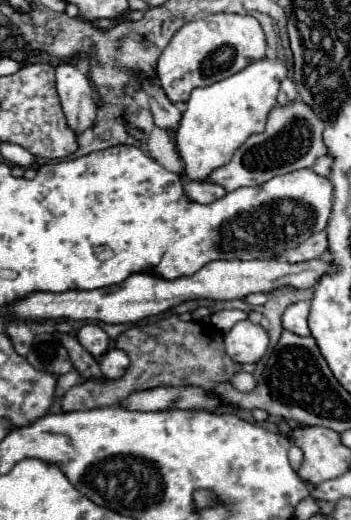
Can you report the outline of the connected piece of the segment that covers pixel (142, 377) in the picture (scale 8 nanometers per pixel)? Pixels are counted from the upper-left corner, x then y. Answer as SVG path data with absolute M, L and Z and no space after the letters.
M176 314L162 318L148 326L132 326L116 340L116 348L130 356L130 368L120 380L100 382L92 380L70 388L62 398L62 410L92 410L114 406L128 398L136 390L148 390L158 386L198 386L212 390L220 382L232 380L238 366L224 352L222 332L208 322L182 322Z

